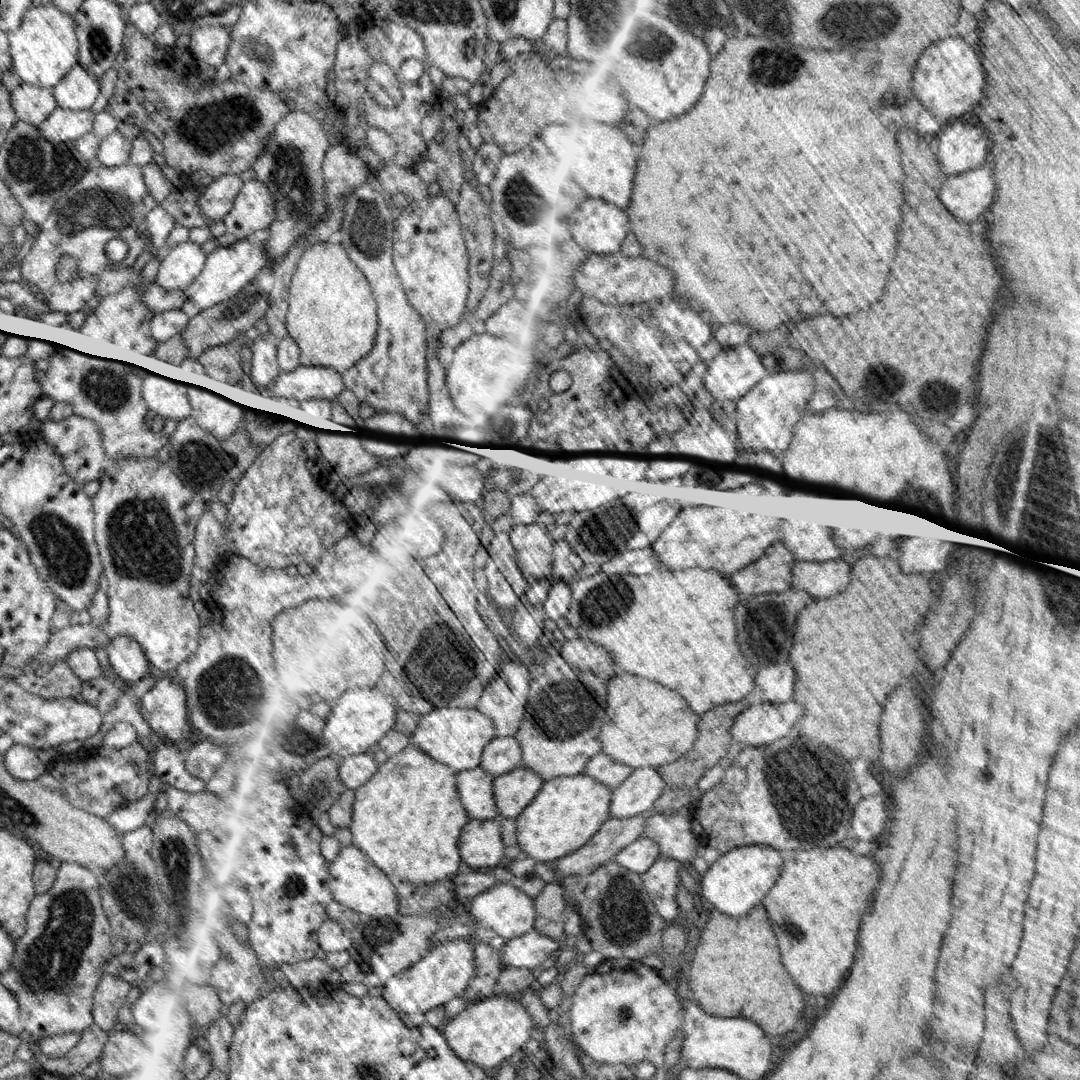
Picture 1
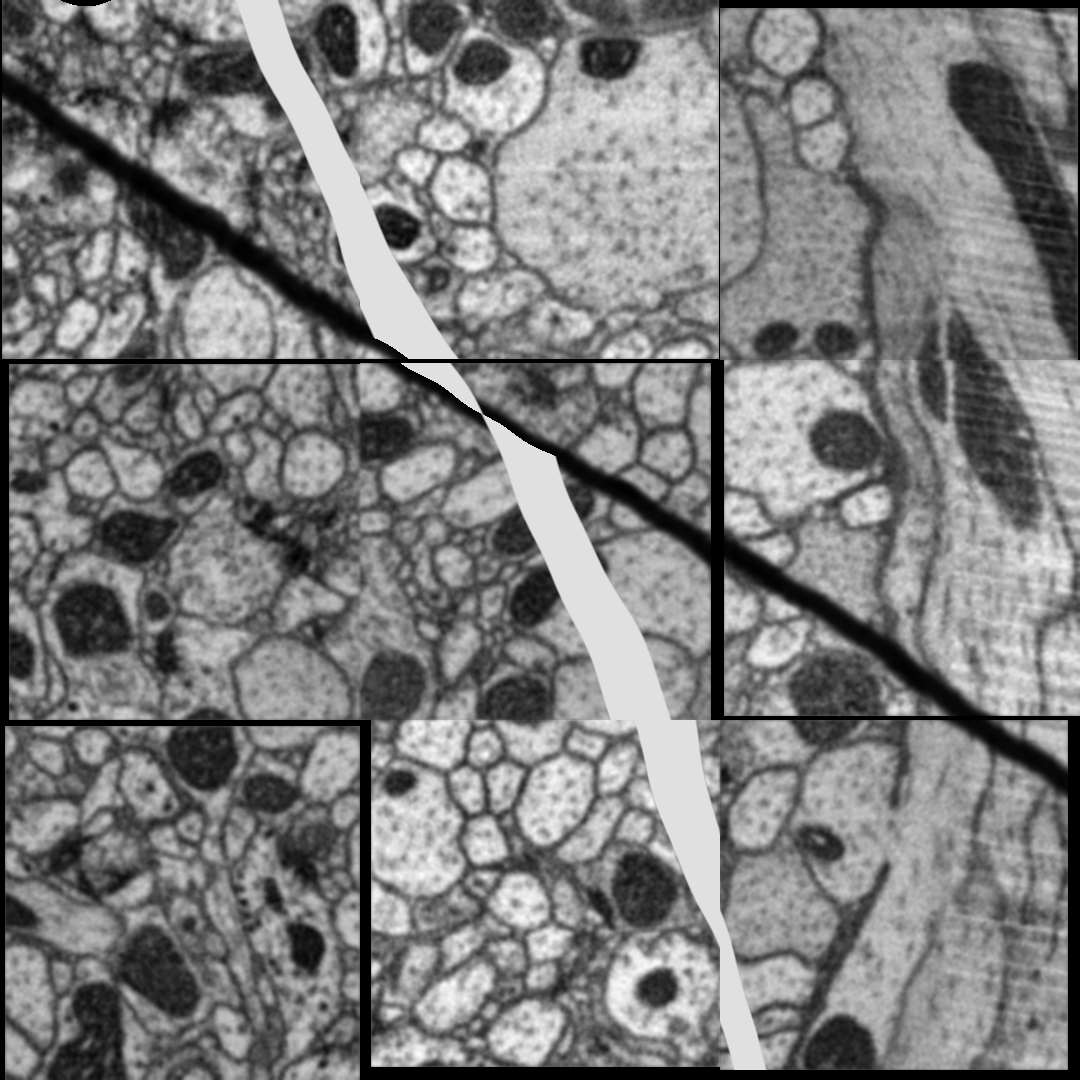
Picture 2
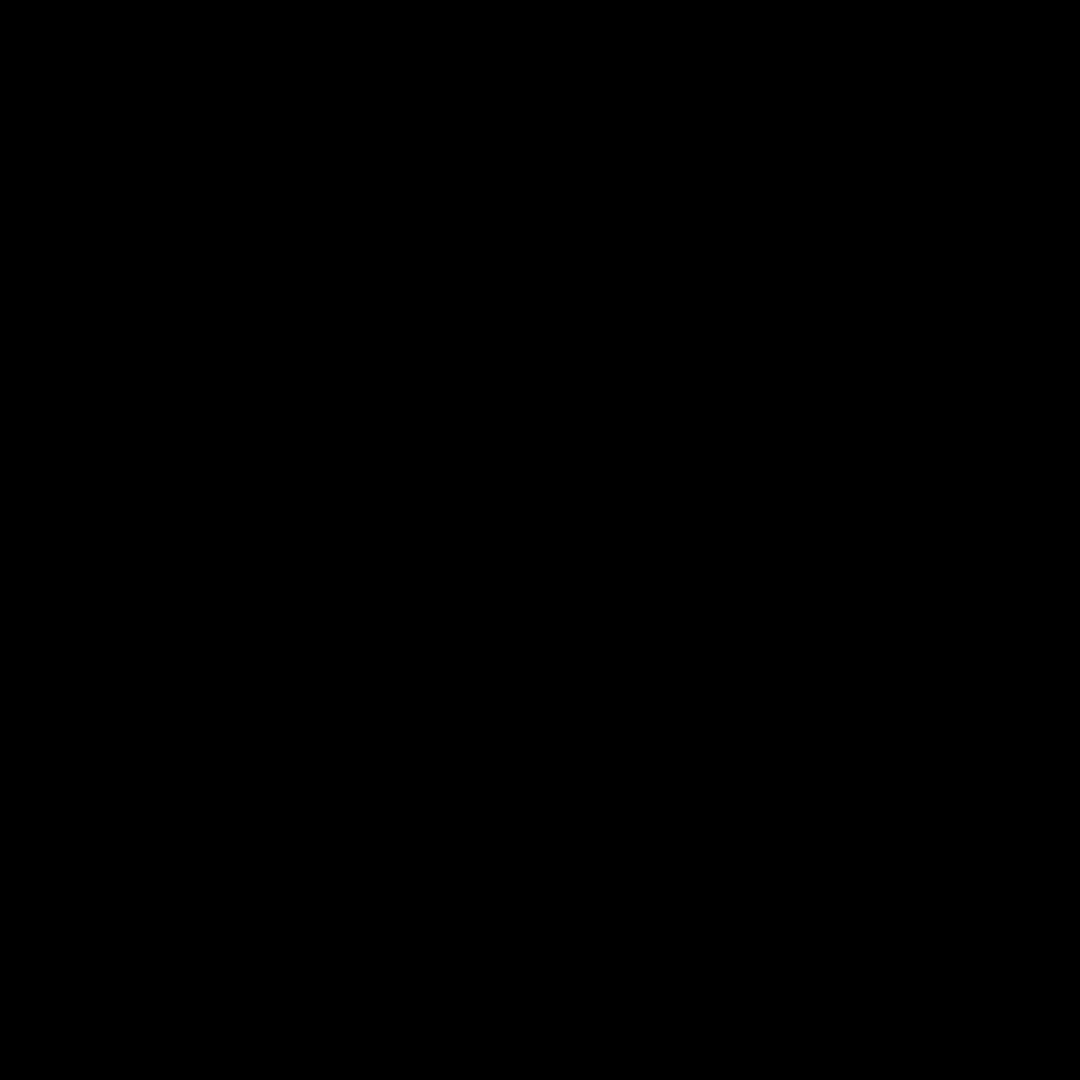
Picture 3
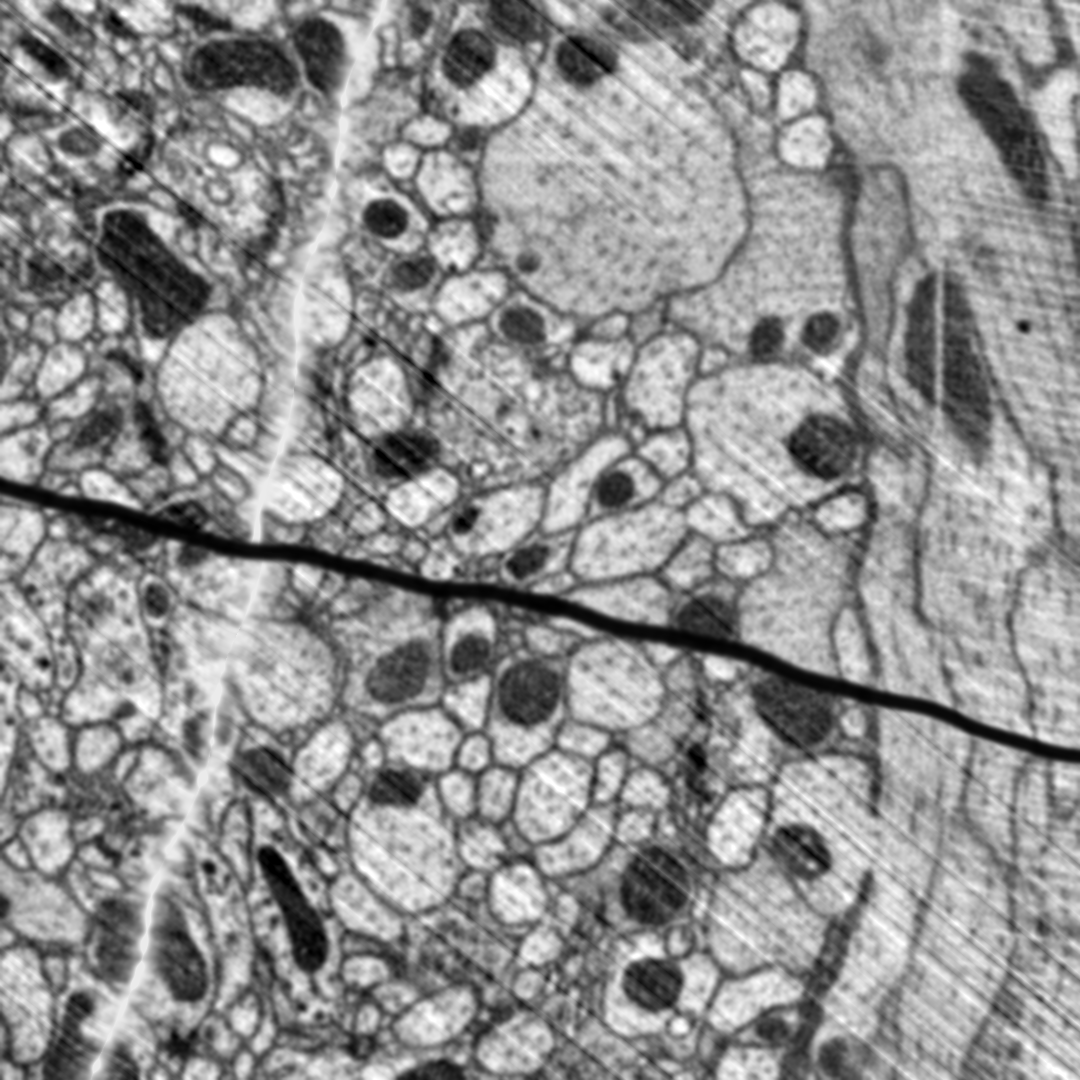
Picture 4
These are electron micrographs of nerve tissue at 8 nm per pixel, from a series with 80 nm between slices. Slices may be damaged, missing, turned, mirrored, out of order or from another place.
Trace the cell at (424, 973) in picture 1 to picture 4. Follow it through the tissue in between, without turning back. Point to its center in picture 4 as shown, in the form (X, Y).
(434, 1022)

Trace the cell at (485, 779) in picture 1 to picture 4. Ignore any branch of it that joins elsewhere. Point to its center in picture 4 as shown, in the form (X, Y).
(458, 789)

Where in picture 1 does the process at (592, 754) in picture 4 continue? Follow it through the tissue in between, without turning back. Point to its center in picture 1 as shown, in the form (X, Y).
(602, 768)

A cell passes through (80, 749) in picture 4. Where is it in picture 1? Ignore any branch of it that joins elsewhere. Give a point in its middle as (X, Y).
(126, 658)

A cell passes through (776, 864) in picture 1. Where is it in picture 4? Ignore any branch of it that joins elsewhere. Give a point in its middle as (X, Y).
(736, 827)

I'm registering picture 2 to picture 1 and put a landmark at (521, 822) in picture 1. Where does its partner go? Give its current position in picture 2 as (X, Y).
(522, 808)

